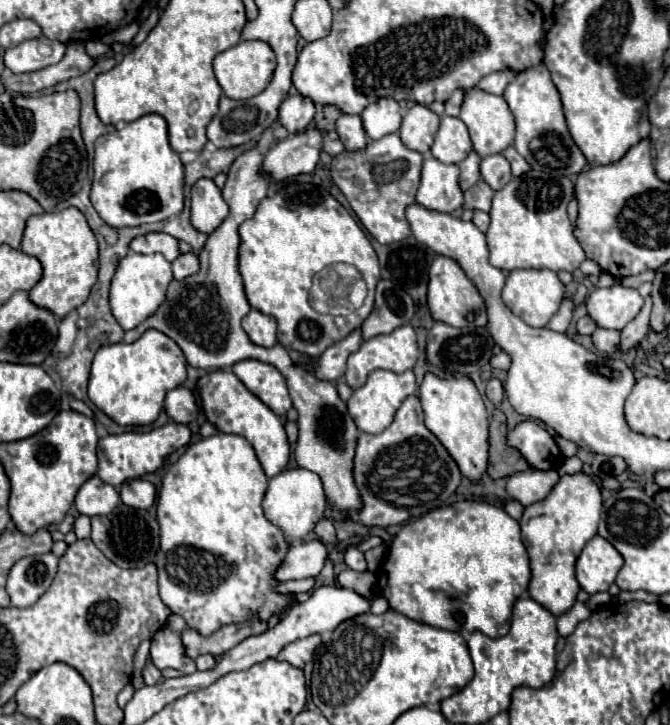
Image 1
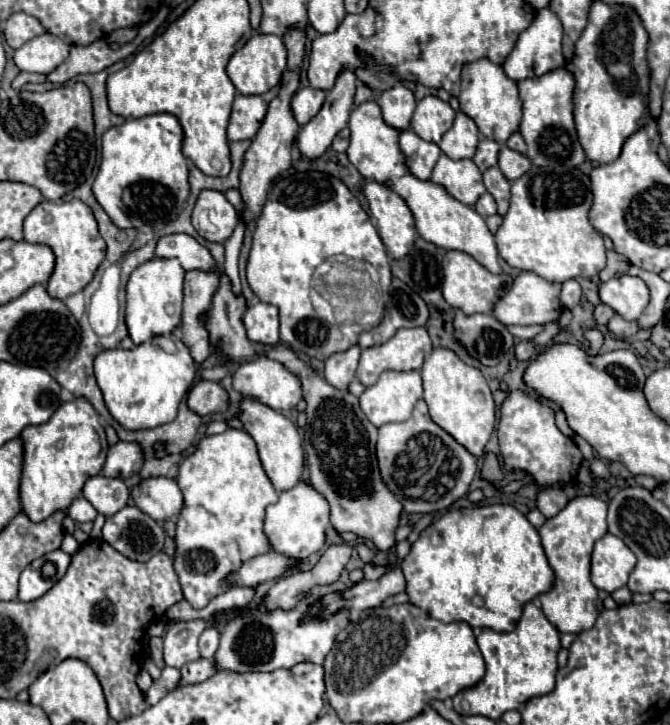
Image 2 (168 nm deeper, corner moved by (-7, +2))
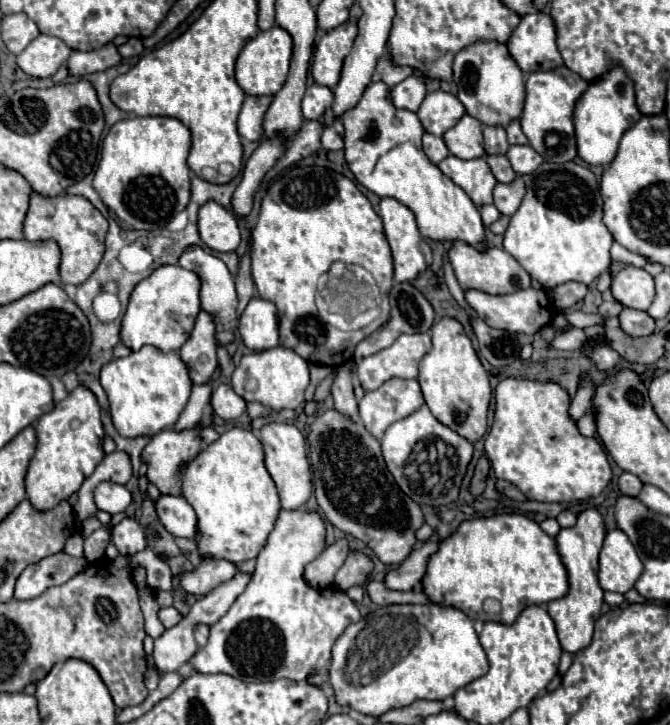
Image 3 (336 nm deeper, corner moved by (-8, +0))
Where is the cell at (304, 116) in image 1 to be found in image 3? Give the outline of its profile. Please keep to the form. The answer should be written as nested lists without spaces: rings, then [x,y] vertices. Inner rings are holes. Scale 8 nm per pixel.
[[[311,84],[303,96],[301,112],[307,120],[319,120],[333,104],[333,90],[321,84]]]

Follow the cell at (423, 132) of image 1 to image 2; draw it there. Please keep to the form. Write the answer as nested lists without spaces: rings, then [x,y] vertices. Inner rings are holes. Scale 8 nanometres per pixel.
[[[426,96],[418,102],[410,128],[426,142],[440,142],[444,132],[452,126],[456,112],[448,102],[442,102],[438,96]]]

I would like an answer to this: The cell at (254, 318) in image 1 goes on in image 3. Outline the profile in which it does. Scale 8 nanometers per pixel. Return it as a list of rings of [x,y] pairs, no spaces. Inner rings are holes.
[[[253,298],[239,318],[239,334],[249,350],[269,350],[279,346],[275,304],[263,298]]]

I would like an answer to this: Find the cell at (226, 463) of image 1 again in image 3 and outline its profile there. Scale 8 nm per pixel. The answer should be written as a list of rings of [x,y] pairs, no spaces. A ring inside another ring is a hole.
[[[231,428],[219,440],[205,446],[181,478],[183,498],[197,512],[199,552],[205,558],[243,562],[257,558],[279,516],[281,504],[275,482],[265,468],[265,452],[259,438],[245,428]]]

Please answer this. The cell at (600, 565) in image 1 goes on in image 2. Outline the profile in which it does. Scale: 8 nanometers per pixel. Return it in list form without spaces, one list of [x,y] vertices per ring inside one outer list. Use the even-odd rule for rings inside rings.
[[[604,534],[592,552],[592,584],[598,590],[612,594],[614,590],[626,586],[628,574],[636,566],[636,556],[632,550],[614,534]]]

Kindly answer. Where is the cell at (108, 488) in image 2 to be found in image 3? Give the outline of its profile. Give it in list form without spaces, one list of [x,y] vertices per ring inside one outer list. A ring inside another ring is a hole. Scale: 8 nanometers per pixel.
[[[101,482],[95,488],[95,506],[109,514],[123,512],[131,502],[131,492],[115,482]]]

